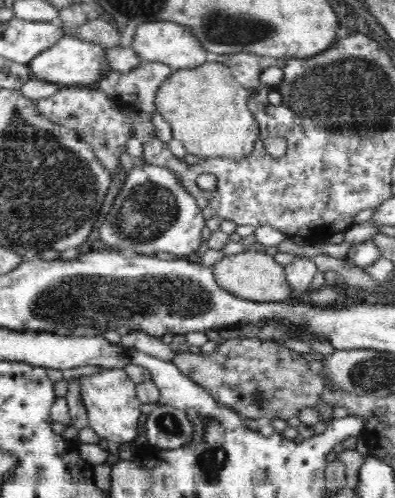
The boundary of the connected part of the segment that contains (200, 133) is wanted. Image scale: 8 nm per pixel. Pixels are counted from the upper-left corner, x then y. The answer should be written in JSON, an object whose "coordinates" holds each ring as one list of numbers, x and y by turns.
{"coordinates":[[205,62,195,69,180,69,169,76,155,96,156,112,165,122,171,125,172,138,180,140,186,152,195,156,209,159,222,157,225,162,239,160,247,156,253,149,260,134,259,123,249,111,248,100,251,94,233,77,226,65,217,62]]}

